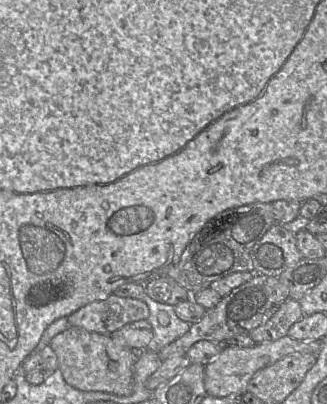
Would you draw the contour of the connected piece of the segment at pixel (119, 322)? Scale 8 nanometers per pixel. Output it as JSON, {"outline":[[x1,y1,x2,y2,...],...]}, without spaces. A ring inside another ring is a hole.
{"outline":[[112,293,104,300,81,307,67,318,69,326,100,334,112,334,128,323,147,320,148,317,149,308,145,302]]}

